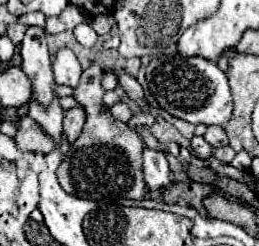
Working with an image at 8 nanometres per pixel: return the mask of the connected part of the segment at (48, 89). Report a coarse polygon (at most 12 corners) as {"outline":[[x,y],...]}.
{"outline":[[44,28],[26,30],[20,54],[34,100],[54,98],[54,76]]}

